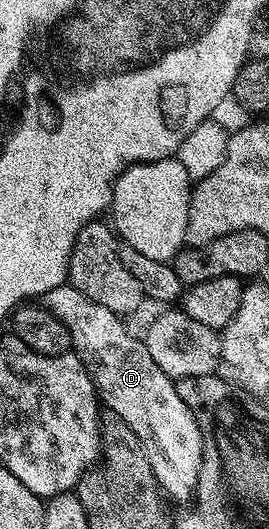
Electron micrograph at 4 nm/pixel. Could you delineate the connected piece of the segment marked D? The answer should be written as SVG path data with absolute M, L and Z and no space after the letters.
M76 287L49 289L41 297L41 305L69 329L74 354L87 367L106 410L121 417L145 445L155 480L166 498L190 500L203 464L201 429L195 414L175 388L175 380L149 357L146 342L140 336L138 339L113 309L89 301Z

